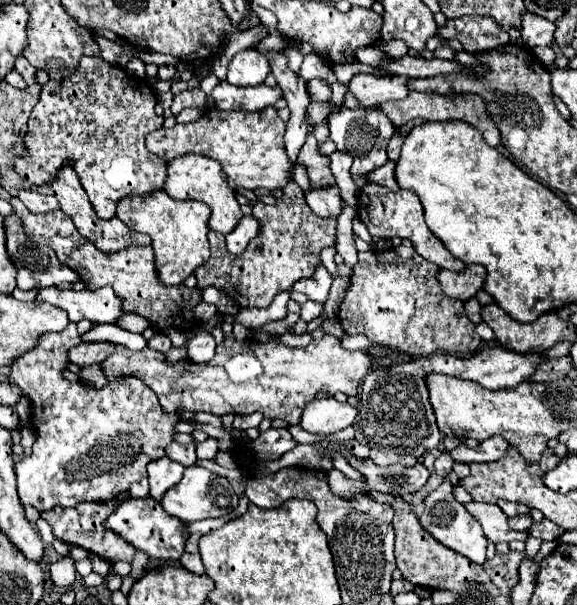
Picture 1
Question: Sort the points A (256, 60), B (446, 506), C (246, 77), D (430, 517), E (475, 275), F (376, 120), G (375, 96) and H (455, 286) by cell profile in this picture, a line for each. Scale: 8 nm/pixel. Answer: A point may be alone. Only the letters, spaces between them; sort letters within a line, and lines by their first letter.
A C
B D
E H
F
G

